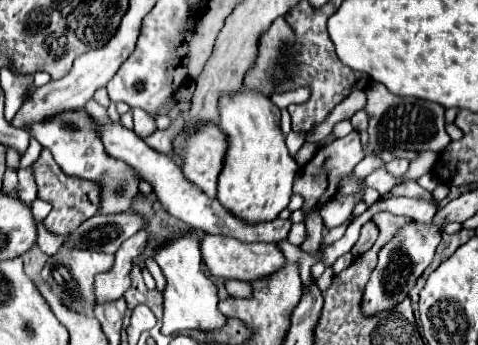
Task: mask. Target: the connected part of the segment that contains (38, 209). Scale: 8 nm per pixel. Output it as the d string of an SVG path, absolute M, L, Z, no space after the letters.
M35 199L35 201L31 203L31 211L33 211L35 223L39 223L39 221L43 221L43 219L49 215L51 205L49 205L47 201L43 201L43 199Z

